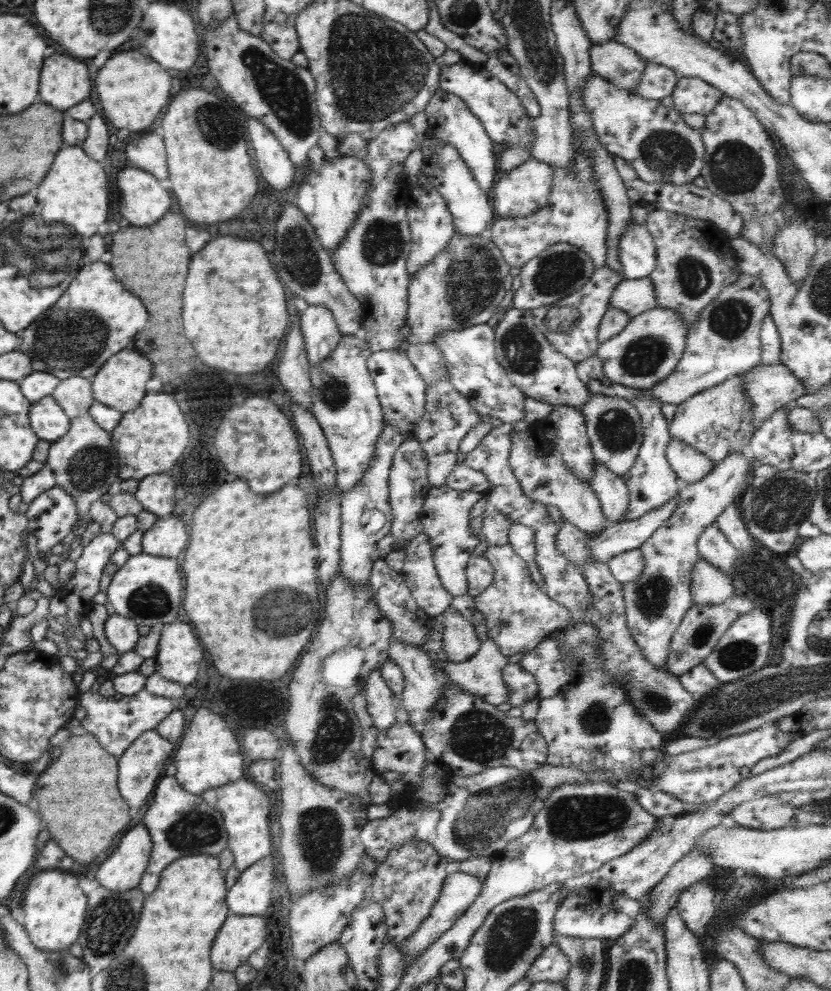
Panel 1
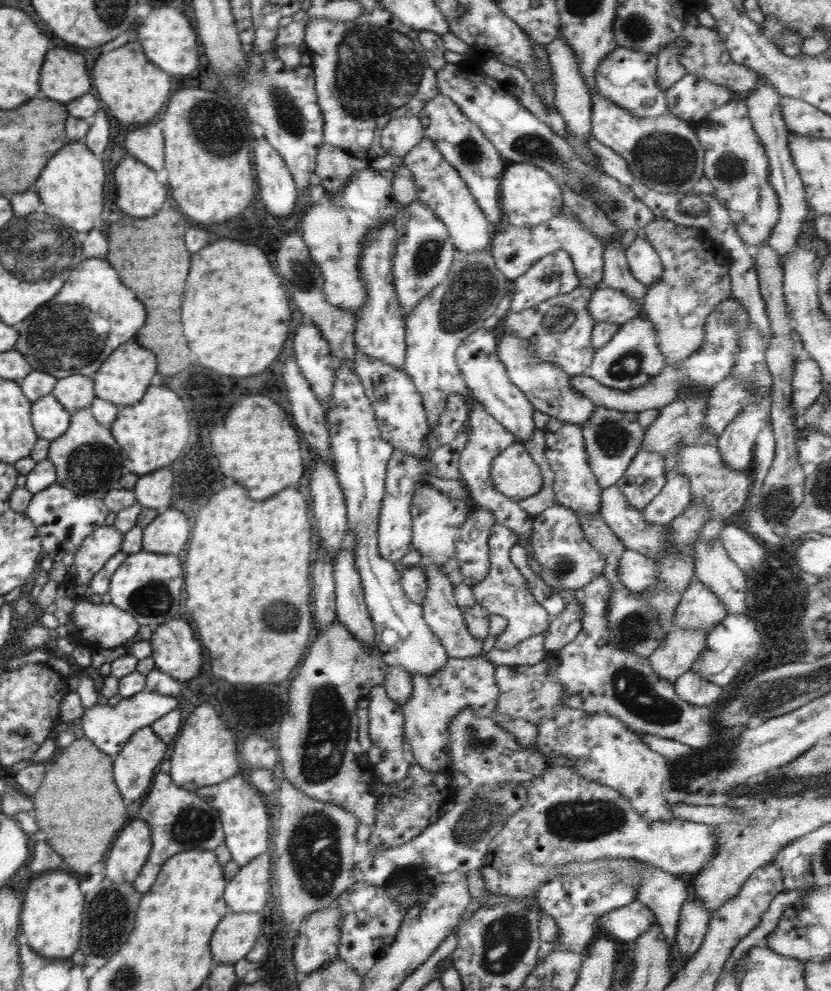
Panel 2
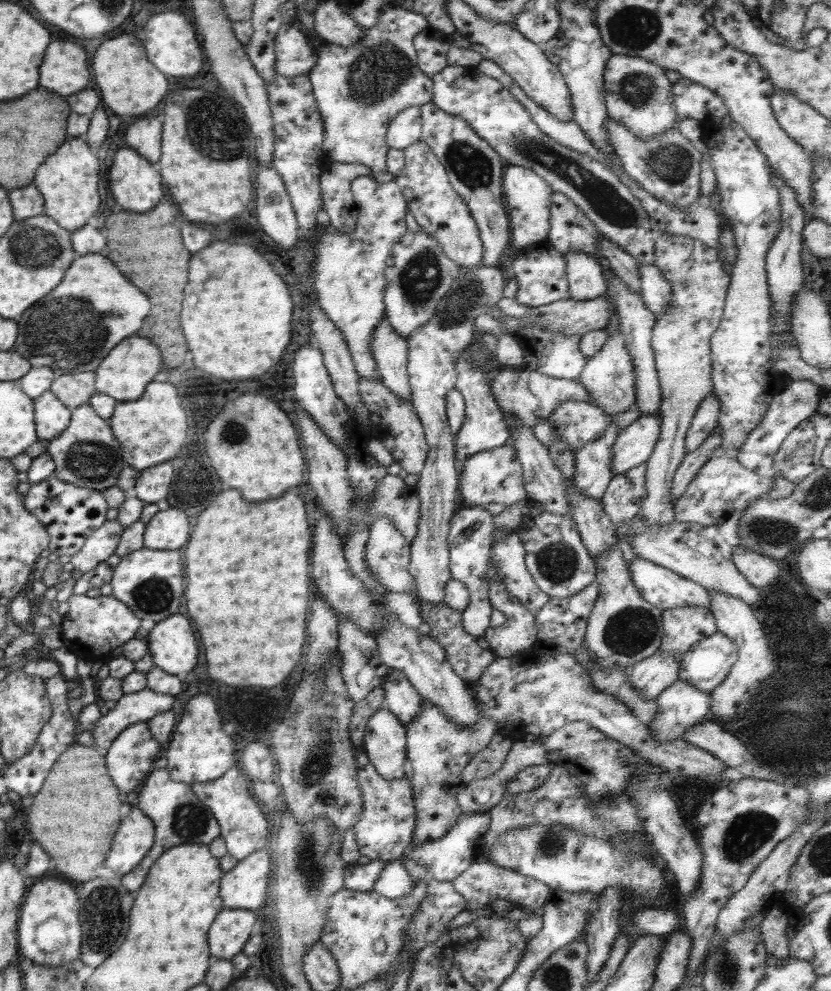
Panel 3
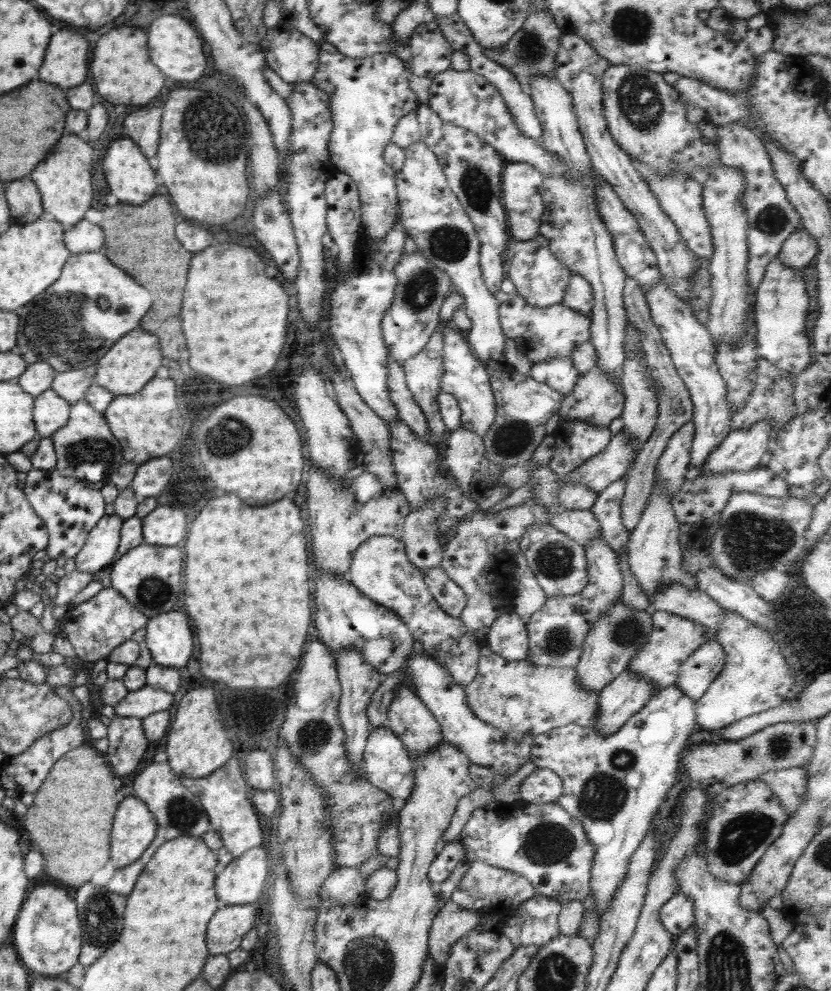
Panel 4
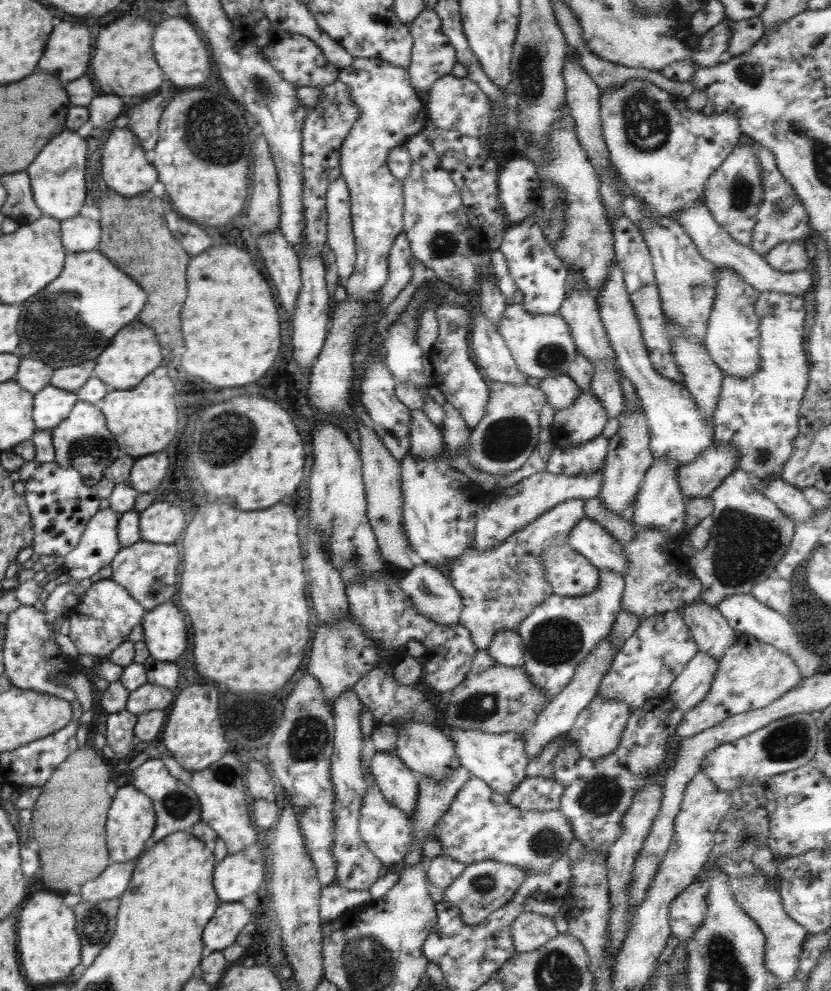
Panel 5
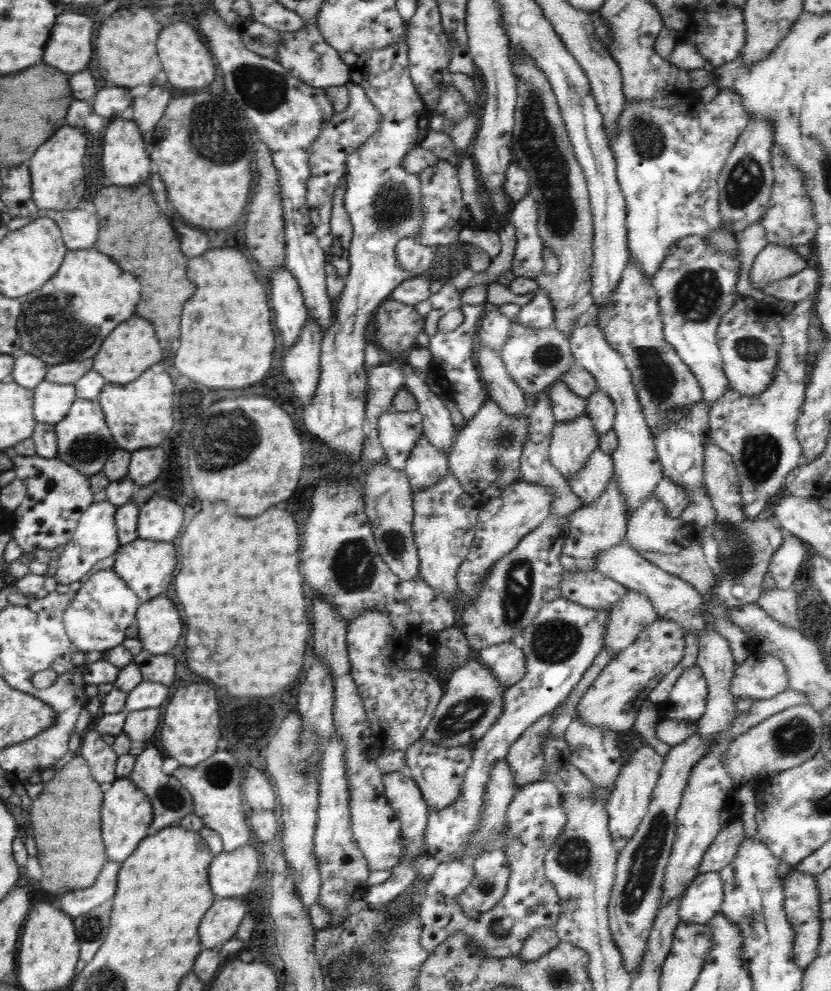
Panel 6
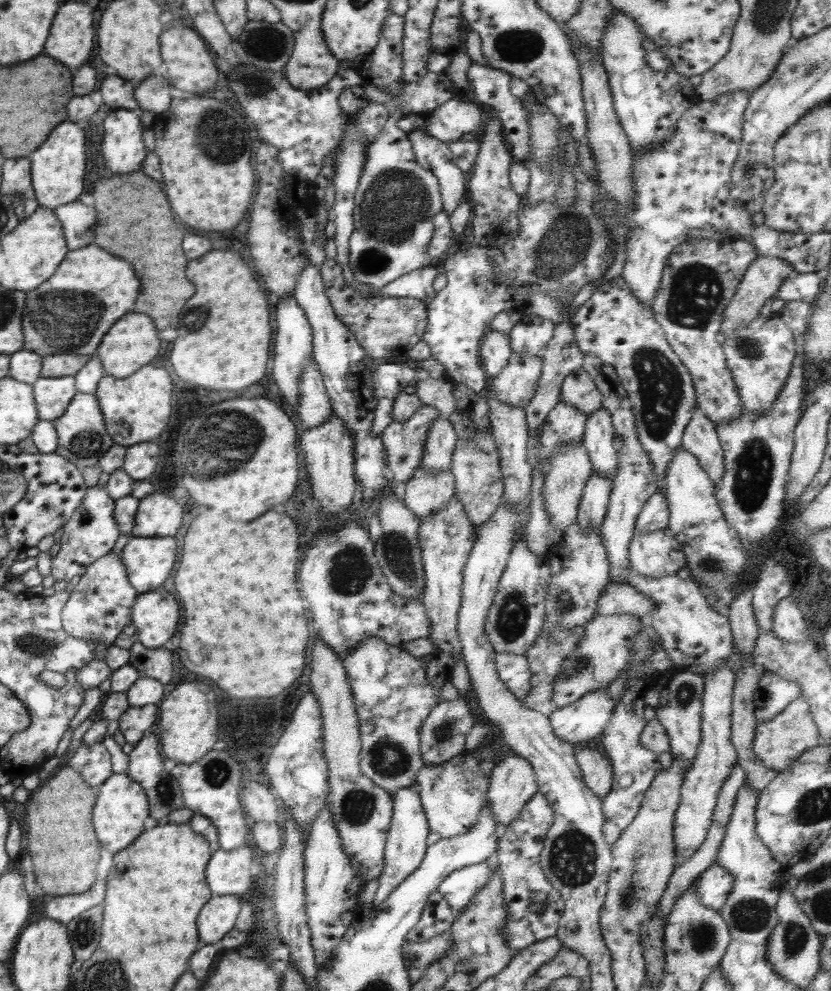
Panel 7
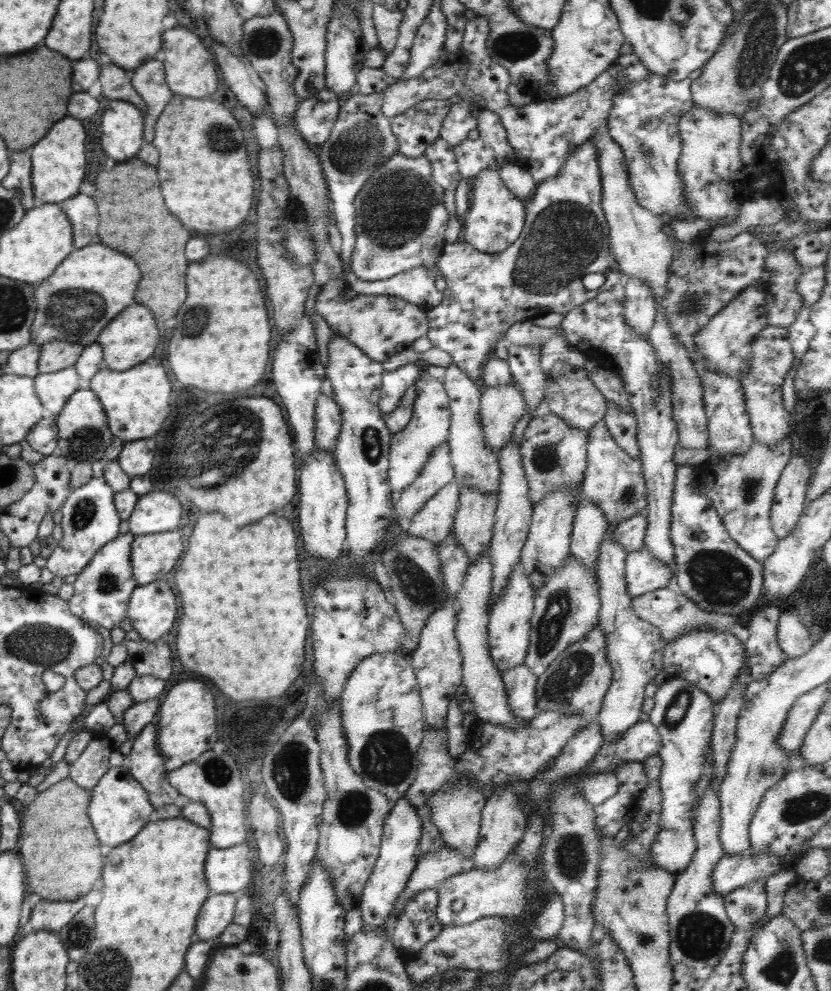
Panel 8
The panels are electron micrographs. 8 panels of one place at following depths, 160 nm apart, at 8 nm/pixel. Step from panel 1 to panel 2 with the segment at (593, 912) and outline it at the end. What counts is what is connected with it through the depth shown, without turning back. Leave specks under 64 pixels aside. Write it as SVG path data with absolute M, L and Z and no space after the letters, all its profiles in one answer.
M639 901L615 907L599 916L595 930L606 933L622 942L630 943L644 934L655 921L654 913Z

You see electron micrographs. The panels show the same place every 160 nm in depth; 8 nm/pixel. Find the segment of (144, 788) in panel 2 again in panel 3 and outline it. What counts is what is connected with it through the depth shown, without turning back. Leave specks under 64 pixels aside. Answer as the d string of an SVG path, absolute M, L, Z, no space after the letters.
M145 722L122 730L109 745L105 756L112 782L128 793L141 787L157 760L159 744Z

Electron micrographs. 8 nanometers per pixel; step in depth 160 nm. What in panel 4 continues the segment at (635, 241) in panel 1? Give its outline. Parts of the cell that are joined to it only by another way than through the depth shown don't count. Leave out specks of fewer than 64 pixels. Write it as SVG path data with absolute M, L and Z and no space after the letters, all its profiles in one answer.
M659 278L654 286L646 290L647 303L651 319L660 331L661 339L670 352L677 374L686 385L694 406L691 422L696 427L691 444L691 461L688 467L690 476L698 475L706 457L718 448L732 429L730 408L727 401L726 382L722 380L714 360L714 343L708 329L693 315L689 305L678 298L667 285L664 278Z

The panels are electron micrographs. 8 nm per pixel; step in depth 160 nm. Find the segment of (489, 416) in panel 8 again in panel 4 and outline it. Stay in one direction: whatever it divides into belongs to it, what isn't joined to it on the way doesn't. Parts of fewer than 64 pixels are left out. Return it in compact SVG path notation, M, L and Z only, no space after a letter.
M514 294L499 303L499 321L507 338L512 338L524 360L532 363L569 356L574 348L589 340L591 316L580 314L563 304L546 308L530 306L520 295Z

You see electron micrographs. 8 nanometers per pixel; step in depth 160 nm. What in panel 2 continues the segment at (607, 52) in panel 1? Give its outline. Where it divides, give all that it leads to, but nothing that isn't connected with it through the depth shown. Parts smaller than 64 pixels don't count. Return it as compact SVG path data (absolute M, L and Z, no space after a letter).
M617 46L600 61L595 72L597 94L625 108L634 116L655 118L668 112L666 91L660 89L656 79L656 54L644 54L630 48Z

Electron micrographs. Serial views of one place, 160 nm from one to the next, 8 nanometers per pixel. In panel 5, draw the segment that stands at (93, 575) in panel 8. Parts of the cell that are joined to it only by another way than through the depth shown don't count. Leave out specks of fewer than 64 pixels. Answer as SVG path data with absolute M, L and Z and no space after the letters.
M111 578L93 582L79 603L68 612L70 640L79 654L108 657L120 643L128 641L128 634L141 624L145 608L130 596L130 593Z

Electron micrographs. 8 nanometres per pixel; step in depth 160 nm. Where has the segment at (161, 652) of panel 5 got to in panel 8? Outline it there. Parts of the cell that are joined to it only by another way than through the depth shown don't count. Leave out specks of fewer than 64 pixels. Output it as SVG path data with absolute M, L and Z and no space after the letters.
M164 580L136 585L132 591L127 617L133 630L144 640L155 641L168 634L176 622L176 598Z

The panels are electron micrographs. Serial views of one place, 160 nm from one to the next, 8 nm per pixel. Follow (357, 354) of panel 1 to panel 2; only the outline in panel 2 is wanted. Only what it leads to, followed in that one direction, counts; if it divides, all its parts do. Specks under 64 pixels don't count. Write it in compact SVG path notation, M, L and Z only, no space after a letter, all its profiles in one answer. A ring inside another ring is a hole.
M340 363L334 370L332 402L326 408L330 450L333 454L340 488L347 508L348 528L355 534L355 565L361 576L364 600L375 631L374 644L382 653L383 661L400 666L411 674L431 676L446 664L447 652L441 640L430 630L423 617L421 604L412 602L400 585L400 573L392 562L380 556L377 545L377 522L384 498L387 464L394 448L380 434L378 420L366 391L354 373L353 363ZM394 630L398 642L383 642L382 632Z

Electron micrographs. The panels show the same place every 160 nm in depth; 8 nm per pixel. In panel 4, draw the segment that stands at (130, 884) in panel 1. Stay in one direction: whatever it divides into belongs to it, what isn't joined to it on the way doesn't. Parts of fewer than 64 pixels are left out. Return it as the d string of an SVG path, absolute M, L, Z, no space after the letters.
M134 794L119 802L114 814L110 861L121 869L141 858L156 837L155 816L143 800Z

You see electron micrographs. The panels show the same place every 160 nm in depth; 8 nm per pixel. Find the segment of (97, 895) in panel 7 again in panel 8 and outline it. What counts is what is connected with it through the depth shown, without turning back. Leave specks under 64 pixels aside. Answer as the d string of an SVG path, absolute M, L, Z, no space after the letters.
M34 898L27 930L31 932L37 930L57 932L65 924L68 924L74 915L84 908L85 904L84 898L74 902L54 902Z

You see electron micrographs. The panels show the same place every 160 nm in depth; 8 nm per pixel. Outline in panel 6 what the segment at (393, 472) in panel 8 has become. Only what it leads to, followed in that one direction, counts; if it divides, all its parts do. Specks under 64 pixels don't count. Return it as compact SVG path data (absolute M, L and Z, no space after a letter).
M390 408L378 418L378 440L384 452L387 465L394 470L404 470L406 461L423 434L422 416L417 411L399 412Z

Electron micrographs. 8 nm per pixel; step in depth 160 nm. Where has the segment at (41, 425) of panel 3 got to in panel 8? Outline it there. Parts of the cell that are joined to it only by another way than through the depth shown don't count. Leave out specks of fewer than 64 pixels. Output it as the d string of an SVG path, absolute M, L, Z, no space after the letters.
M73 367L50 374L39 373L33 380L35 392L42 407L46 411L46 415L52 418L58 416L68 398L84 387L84 382L78 378Z

